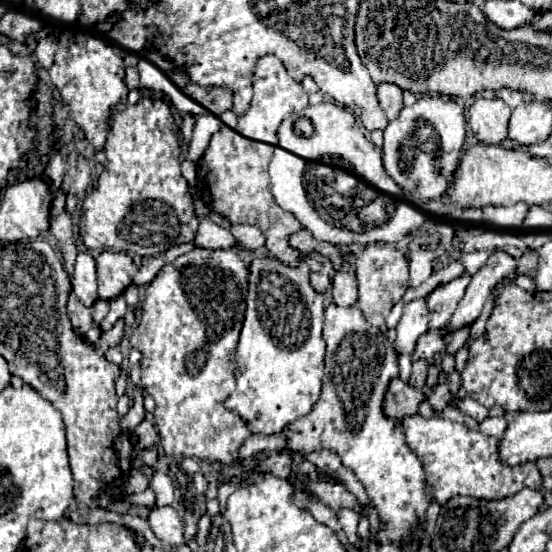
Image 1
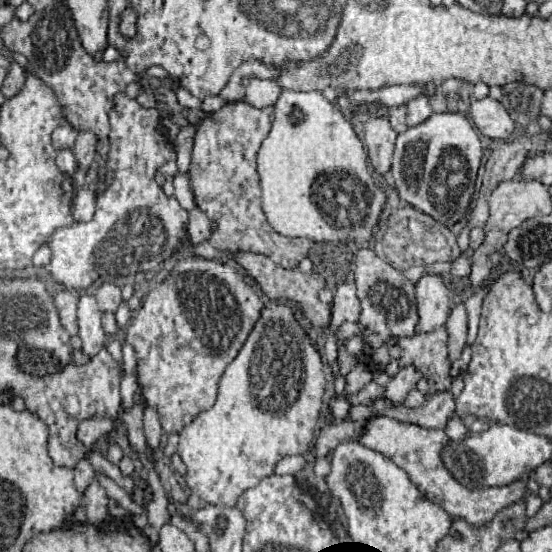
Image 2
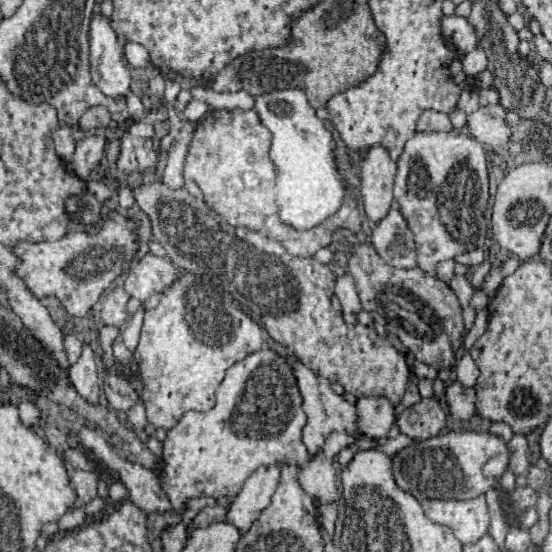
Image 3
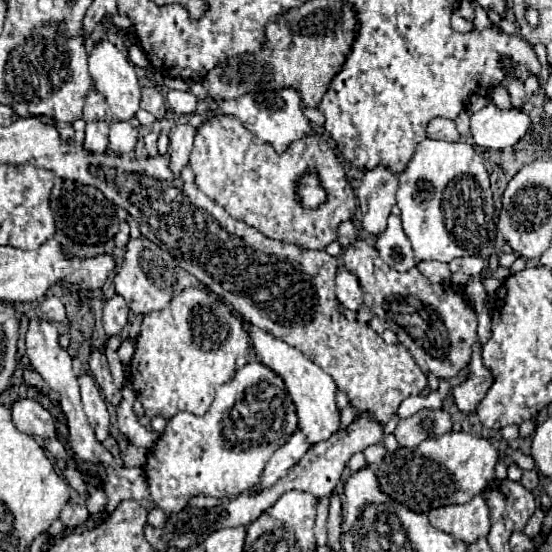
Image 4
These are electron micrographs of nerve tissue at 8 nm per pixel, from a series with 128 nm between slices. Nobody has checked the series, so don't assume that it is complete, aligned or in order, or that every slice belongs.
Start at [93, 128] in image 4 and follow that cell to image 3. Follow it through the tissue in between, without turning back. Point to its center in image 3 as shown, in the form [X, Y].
[90, 152]

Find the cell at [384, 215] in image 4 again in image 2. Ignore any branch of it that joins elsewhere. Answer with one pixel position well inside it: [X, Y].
[379, 136]

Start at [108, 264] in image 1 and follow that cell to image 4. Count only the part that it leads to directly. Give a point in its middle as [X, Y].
[116, 311]

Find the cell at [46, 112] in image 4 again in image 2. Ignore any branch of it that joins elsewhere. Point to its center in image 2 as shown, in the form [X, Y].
[86, 90]

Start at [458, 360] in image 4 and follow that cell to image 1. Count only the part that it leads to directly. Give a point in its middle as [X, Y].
[383, 272]

